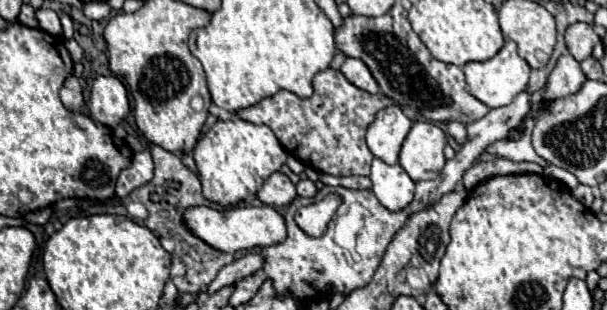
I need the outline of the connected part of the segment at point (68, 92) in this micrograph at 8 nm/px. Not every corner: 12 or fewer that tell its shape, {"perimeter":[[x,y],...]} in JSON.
{"perimeter":[[70,76],[62,90],[62,104],[80,112],[84,106],[82,86]]}

